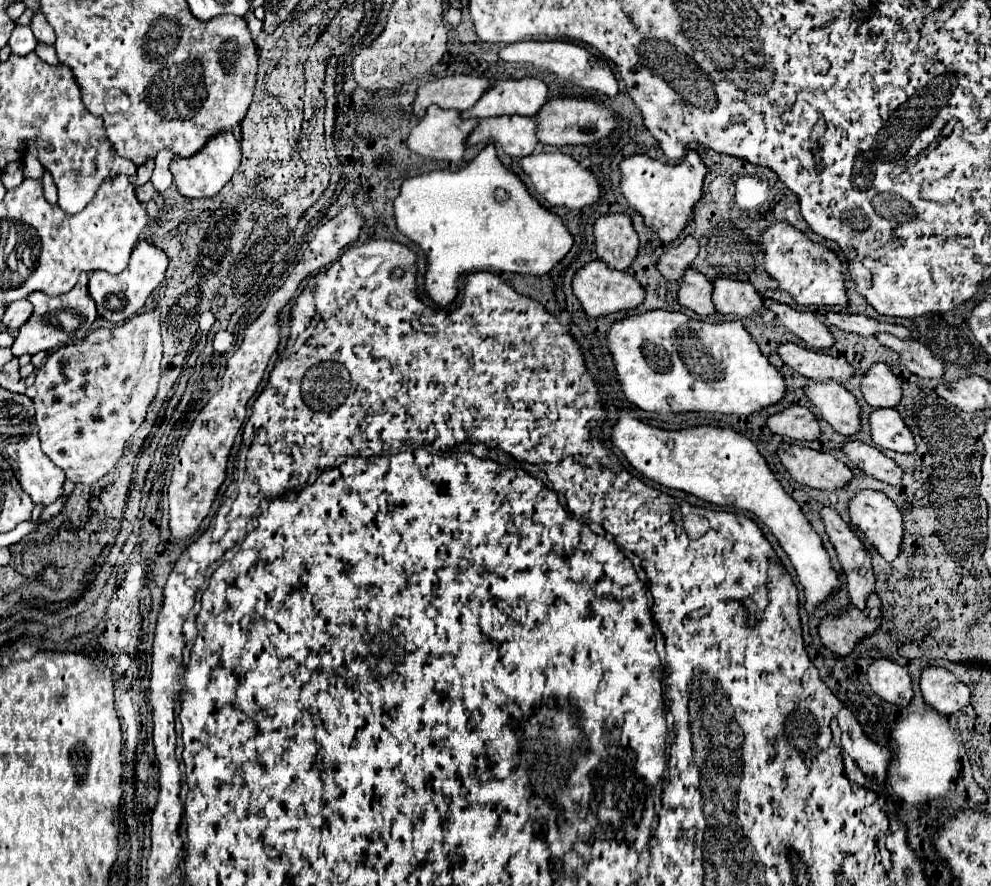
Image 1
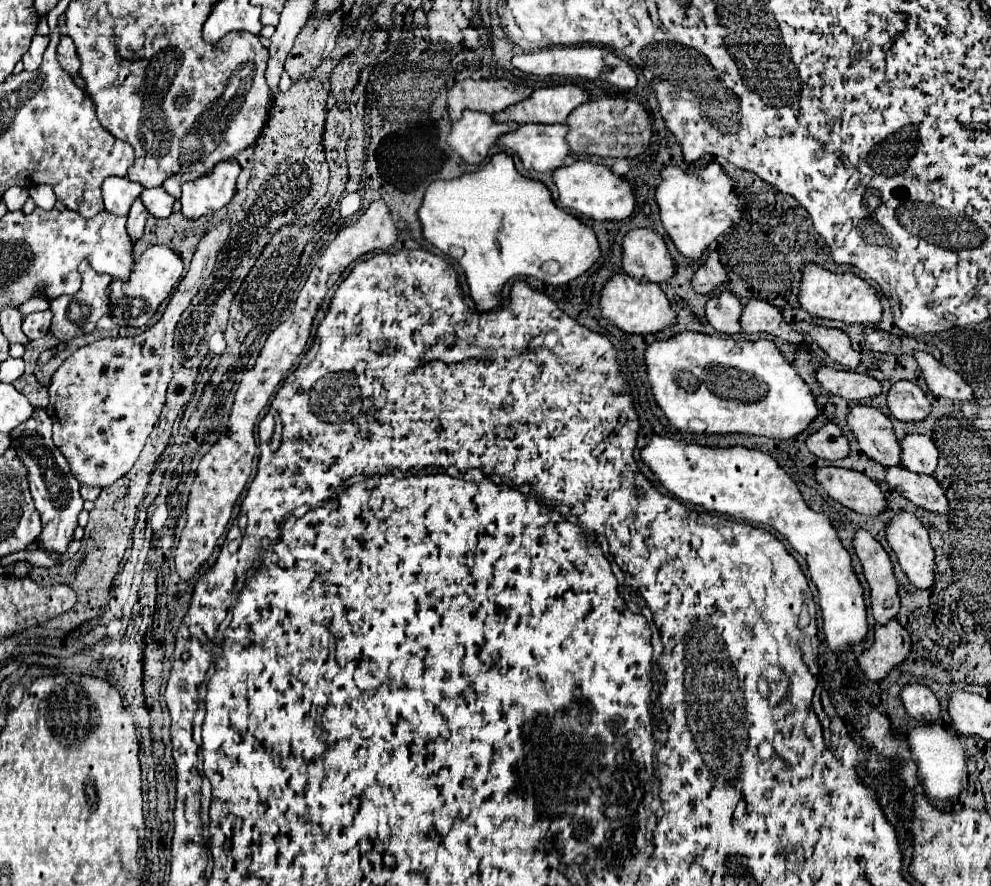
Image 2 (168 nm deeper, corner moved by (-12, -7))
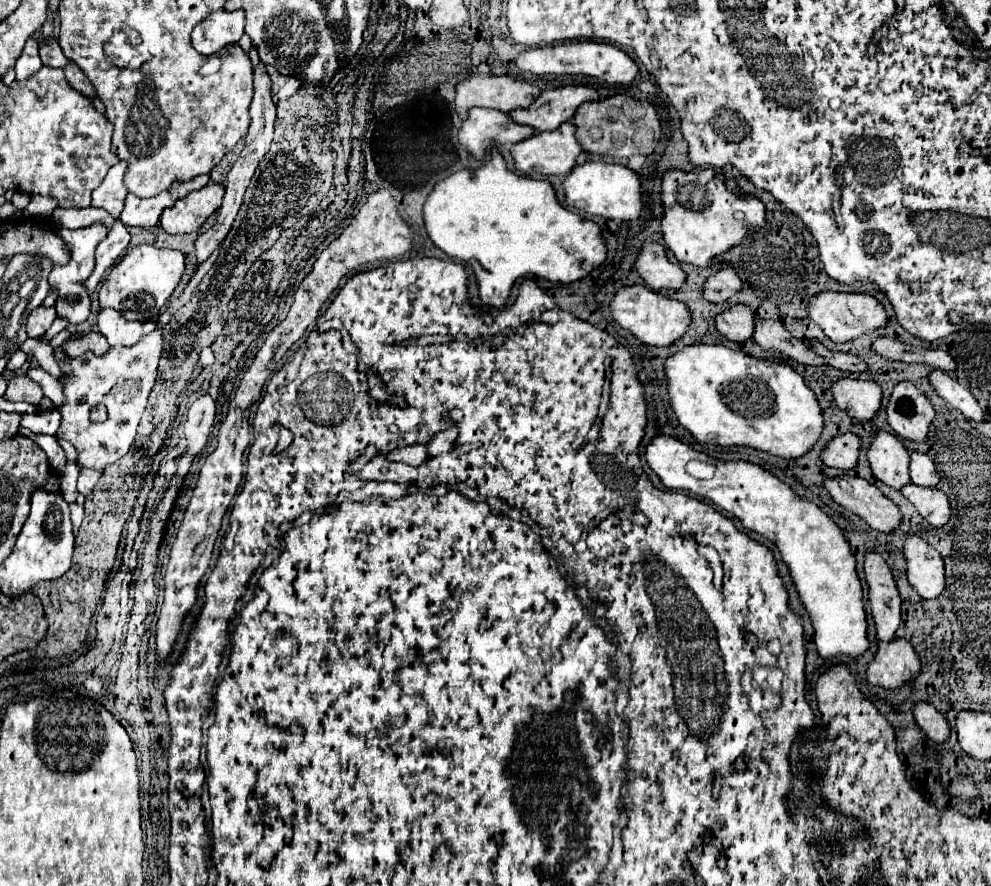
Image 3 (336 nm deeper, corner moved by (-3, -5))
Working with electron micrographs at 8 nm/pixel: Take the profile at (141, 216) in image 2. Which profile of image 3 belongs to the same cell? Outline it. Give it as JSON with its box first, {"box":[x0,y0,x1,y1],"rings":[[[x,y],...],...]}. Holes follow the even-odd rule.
{"box":[86,219,130,293],"rings":[[[116,219],[114,225],[110,227],[106,239],[96,249],[96,269],[90,275],[90,279],[86,281],[86,287],[90,289],[90,293],[102,281],[104,273],[122,257],[122,253],[126,251],[128,243],[130,243],[130,233],[128,233],[126,225],[120,219]]]}

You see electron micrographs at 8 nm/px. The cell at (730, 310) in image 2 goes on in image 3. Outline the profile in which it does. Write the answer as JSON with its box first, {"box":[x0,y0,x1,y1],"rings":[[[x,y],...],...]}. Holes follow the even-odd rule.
{"box":[714,305,754,341],"rings":[[[732,305],[726,311],[722,311],[720,315],[716,315],[714,319],[716,329],[730,341],[748,341],[752,337],[752,329],[754,329],[754,315],[750,313],[750,309],[746,309],[746,305]]]}

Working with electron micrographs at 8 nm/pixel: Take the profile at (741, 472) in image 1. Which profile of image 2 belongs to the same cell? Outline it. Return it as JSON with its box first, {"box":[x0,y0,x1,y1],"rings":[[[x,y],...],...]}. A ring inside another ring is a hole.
{"box":[641,435,867,651],"rings":[[[653,435],[649,445],[641,451],[641,457],[659,477],[663,487],[677,499],[691,505],[701,505],[713,513],[723,513],[741,521],[753,521],[777,529],[809,565],[811,581],[819,591],[823,631],[831,651],[847,651],[865,641],[867,609],[863,601],[863,587],[853,571],[849,551],[841,545],[831,521],[807,507],[795,481],[771,455],[745,447],[721,449],[687,445]]]}

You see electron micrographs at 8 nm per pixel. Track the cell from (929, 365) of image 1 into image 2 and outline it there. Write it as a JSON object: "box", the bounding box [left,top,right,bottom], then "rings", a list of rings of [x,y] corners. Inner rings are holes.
{"box":[915,353,973,403],"rings":[[[915,353],[915,359],[923,371],[925,383],[931,389],[933,395],[937,397],[945,397],[951,401],[959,401],[959,403],[973,403],[973,389],[961,379],[959,373],[955,373],[953,369],[945,367],[941,361],[933,359],[929,353]]]}

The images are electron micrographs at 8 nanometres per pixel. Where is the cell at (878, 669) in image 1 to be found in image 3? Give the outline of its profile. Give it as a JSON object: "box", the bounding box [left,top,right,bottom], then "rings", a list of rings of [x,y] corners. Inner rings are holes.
{"box":[912,701,948,743],"rings":[[[926,701],[914,703],[912,713],[914,713],[916,723],[920,725],[920,729],[926,733],[930,741],[944,743],[948,739],[948,723],[944,715],[932,703],[926,703]]]}

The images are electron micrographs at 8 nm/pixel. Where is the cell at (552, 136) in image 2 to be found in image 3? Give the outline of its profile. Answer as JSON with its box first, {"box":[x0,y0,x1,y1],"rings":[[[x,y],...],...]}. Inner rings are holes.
{"box":[510,121,582,177],"rings":[[[566,121],[562,123],[558,129],[554,131],[544,131],[544,133],[534,133],[532,137],[518,141],[512,149],[510,155],[514,159],[516,169],[526,175],[526,173],[536,173],[536,175],[554,175],[554,177],[564,177],[566,173],[570,173],[570,169],[576,165],[576,157],[578,153],[582,153],[582,147],[578,145],[576,137],[574,137],[574,123]]]}

